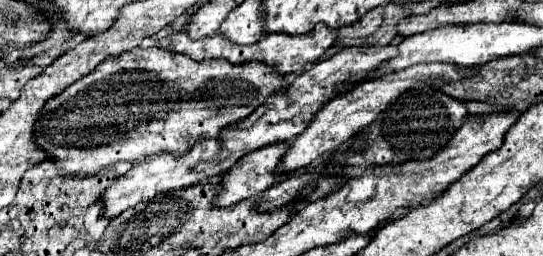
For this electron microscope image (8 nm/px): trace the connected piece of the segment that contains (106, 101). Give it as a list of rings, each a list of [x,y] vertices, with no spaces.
[[[136,48],[120,54],[118,58],[110,56],[96,66],[92,74],[50,98],[34,124],[34,142],[52,160],[60,162],[64,176],[94,176],[122,160],[142,162],[148,156],[164,152],[184,156],[196,144],[196,138],[218,138],[222,128],[244,120],[260,106],[262,100],[286,90],[286,86],[284,76],[264,62],[230,64],[222,58],[196,62],[184,54],[162,48]]]

